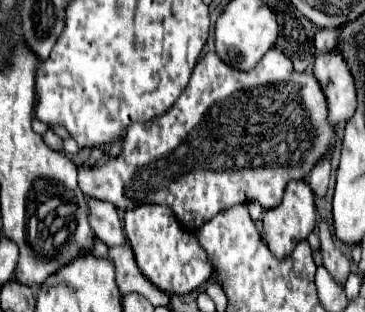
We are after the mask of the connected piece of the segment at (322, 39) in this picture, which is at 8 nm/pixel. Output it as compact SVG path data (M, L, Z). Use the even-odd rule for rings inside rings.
M322 28L316 32L316 48L320 52L336 52L336 42L340 40L340 32L336 28Z

